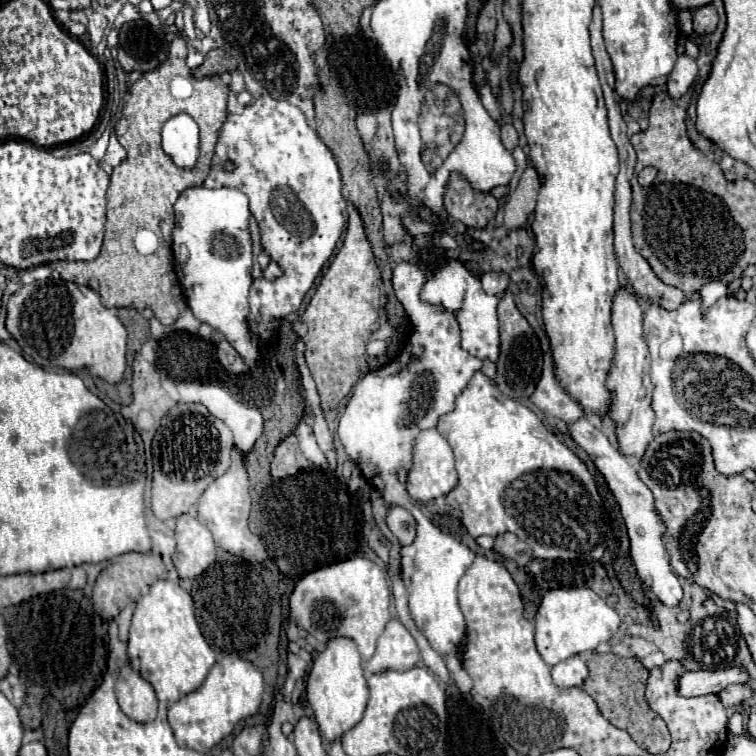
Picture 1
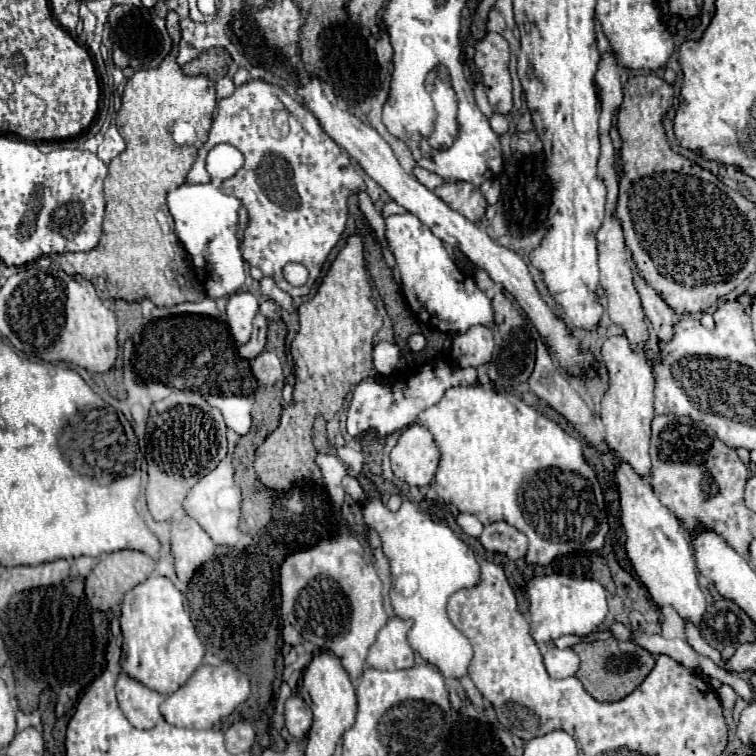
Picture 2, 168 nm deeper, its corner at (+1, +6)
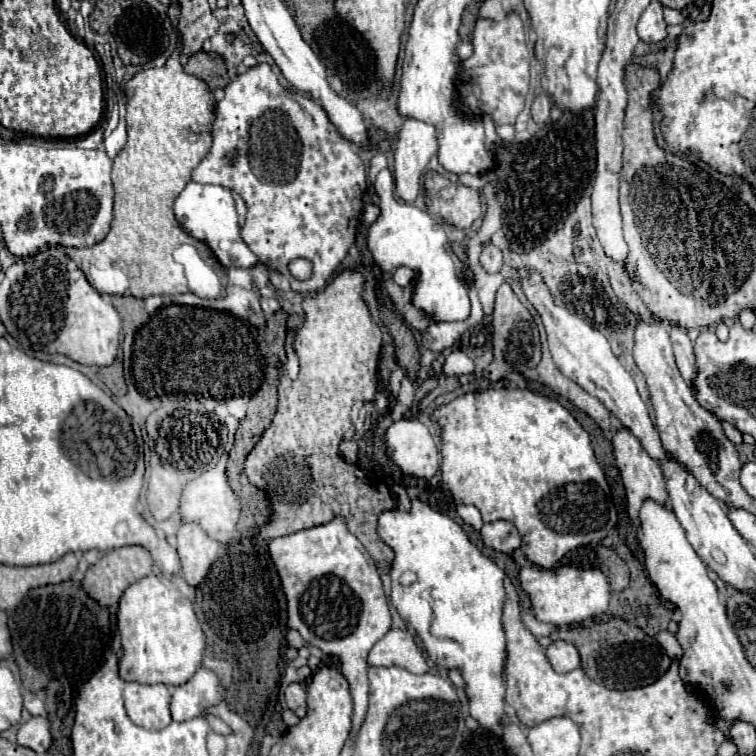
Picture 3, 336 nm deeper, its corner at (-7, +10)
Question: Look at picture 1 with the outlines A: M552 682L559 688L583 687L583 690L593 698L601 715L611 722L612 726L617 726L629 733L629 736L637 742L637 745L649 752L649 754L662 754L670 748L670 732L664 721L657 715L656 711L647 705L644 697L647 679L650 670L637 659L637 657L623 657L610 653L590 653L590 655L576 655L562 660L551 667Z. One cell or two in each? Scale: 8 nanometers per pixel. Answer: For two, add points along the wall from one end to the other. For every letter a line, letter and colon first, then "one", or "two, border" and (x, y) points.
A: two, border (586, 658), (585, 662), (588, 673), (582, 682), (582, 686)

